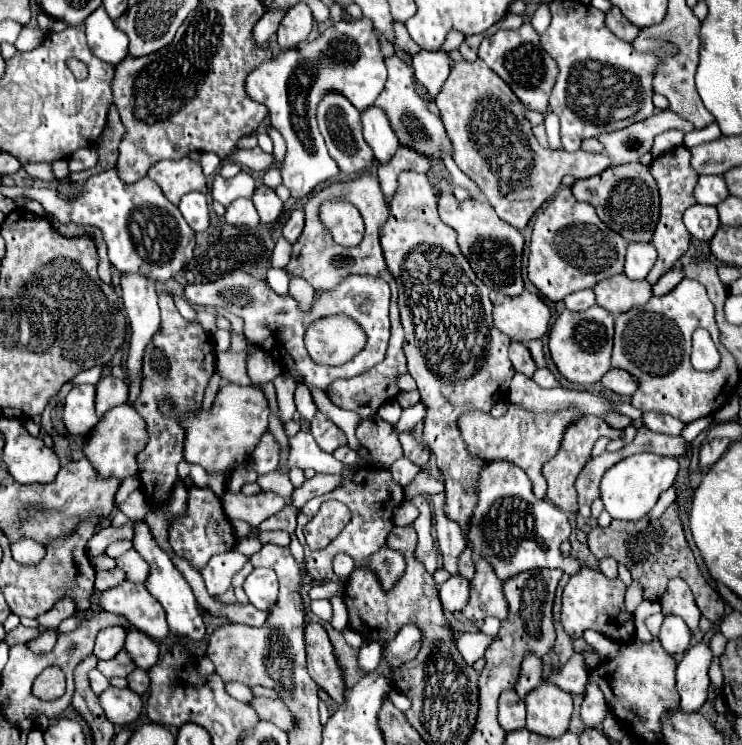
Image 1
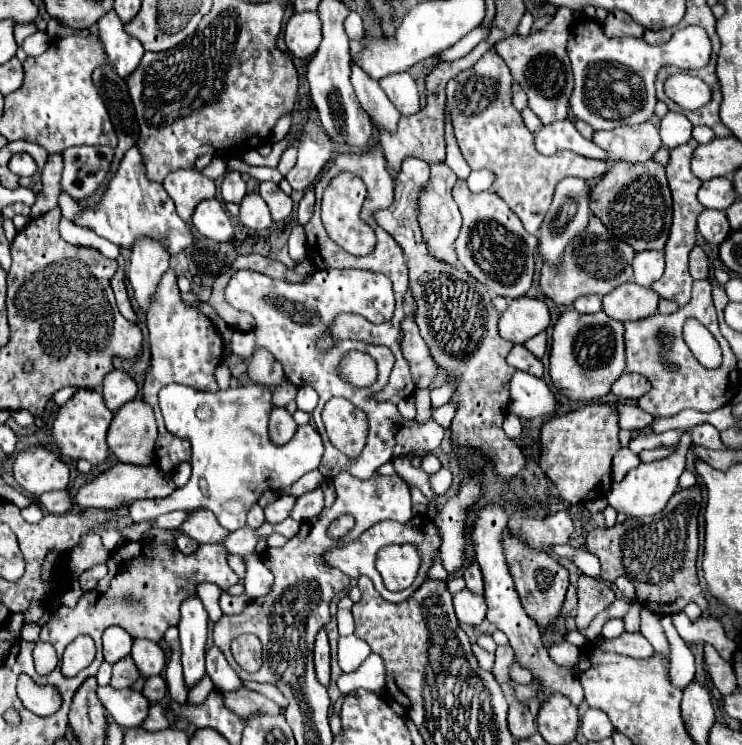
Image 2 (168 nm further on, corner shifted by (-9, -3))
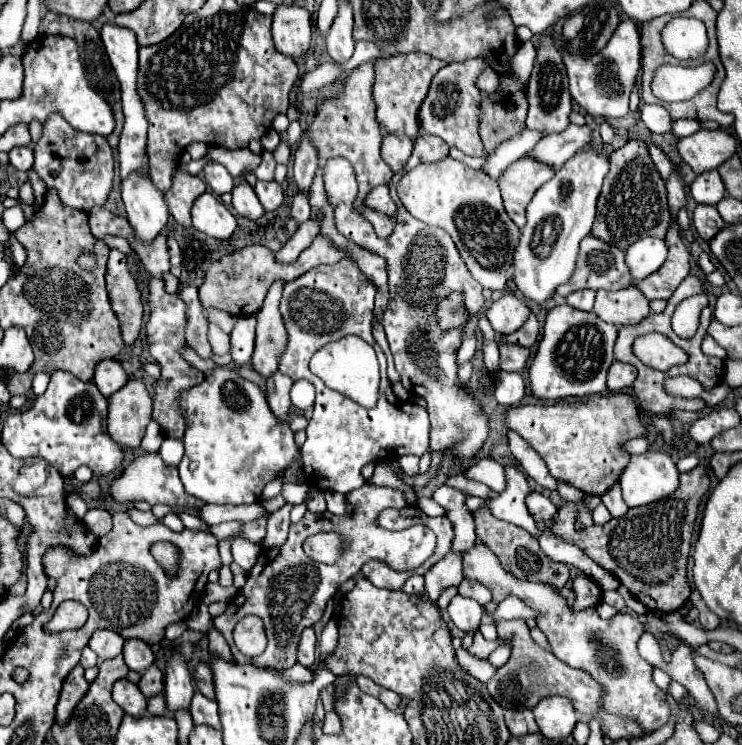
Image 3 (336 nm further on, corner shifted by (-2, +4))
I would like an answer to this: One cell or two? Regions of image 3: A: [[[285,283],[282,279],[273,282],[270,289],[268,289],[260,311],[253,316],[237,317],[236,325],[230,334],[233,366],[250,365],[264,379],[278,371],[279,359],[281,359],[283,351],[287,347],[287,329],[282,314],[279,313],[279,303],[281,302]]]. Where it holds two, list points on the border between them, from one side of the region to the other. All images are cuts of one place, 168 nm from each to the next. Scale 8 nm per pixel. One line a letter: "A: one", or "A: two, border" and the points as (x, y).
A: two, border (255, 315), (254, 348), (250, 364)

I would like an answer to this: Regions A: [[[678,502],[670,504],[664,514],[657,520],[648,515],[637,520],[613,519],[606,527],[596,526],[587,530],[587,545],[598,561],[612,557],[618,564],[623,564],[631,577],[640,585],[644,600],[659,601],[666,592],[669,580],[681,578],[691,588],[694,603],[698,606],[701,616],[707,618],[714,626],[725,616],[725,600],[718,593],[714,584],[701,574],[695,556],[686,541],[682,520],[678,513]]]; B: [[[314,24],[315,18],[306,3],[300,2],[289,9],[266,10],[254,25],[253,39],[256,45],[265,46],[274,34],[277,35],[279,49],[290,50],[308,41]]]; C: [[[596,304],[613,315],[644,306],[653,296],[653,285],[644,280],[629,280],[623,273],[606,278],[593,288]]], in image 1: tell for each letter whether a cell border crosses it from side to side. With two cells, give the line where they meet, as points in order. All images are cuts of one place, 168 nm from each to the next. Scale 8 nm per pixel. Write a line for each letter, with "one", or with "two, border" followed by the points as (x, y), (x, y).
A: one
B: two, border (288, 9), (279, 22), (277, 34)
C: one

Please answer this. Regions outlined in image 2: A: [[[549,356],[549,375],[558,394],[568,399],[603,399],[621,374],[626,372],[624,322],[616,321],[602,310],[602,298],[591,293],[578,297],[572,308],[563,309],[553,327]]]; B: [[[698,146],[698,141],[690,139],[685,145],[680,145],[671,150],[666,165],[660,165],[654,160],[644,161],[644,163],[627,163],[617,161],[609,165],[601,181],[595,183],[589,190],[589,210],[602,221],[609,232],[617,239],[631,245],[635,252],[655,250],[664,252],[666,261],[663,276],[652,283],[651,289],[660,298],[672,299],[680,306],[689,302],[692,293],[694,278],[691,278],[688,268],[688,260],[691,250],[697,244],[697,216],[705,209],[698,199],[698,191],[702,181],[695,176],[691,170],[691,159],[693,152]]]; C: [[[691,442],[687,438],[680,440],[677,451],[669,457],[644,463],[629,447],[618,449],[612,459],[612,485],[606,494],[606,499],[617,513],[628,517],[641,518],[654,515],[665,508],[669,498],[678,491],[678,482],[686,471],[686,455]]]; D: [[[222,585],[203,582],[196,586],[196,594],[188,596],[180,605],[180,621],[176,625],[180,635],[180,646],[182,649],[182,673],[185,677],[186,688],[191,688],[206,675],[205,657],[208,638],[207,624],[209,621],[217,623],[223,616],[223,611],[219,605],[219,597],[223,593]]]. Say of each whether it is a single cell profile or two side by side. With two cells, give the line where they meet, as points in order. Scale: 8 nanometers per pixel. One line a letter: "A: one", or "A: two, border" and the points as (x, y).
A: two, border (572, 308), (583, 313), (593, 313), (602, 310)
B: two, border (664, 165), (665, 177), (671, 196), (671, 223), (663, 250)
C: two, border (642, 462), (631, 468), (617, 481), (612, 482)
D: two, border (196, 594), (204, 607), (210, 620)

